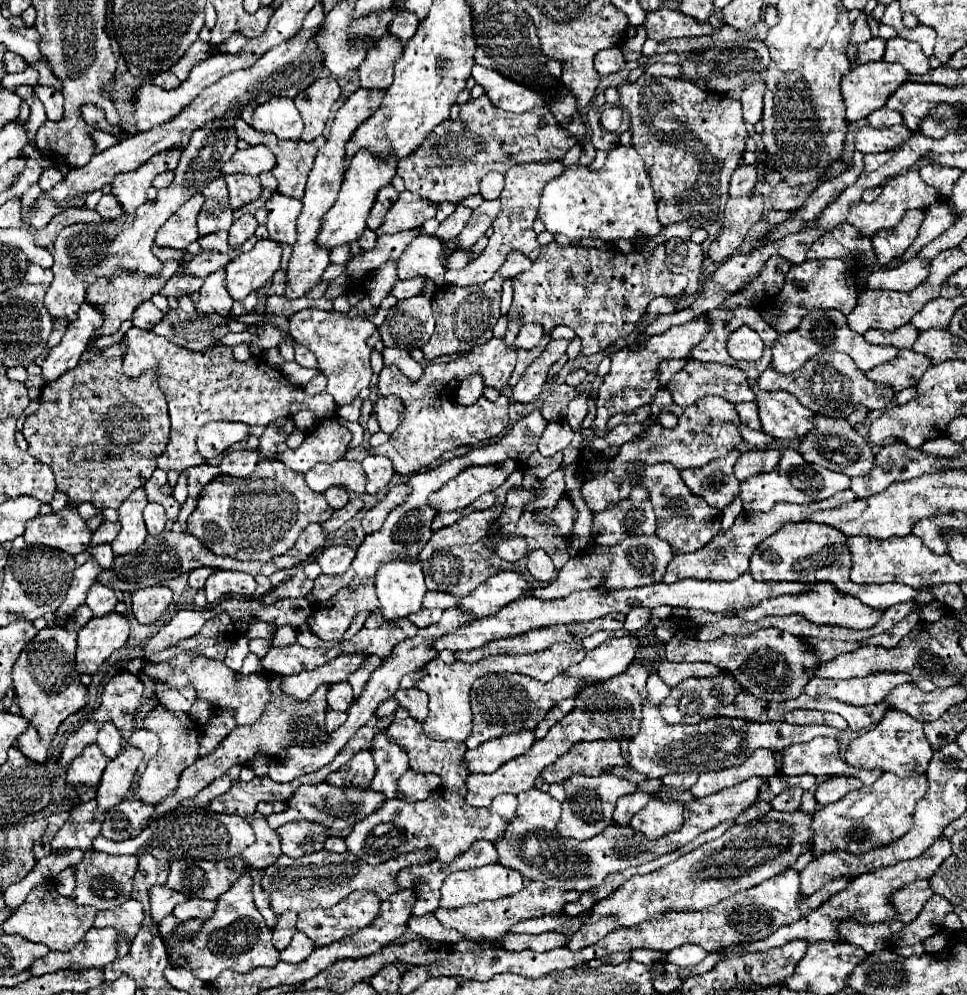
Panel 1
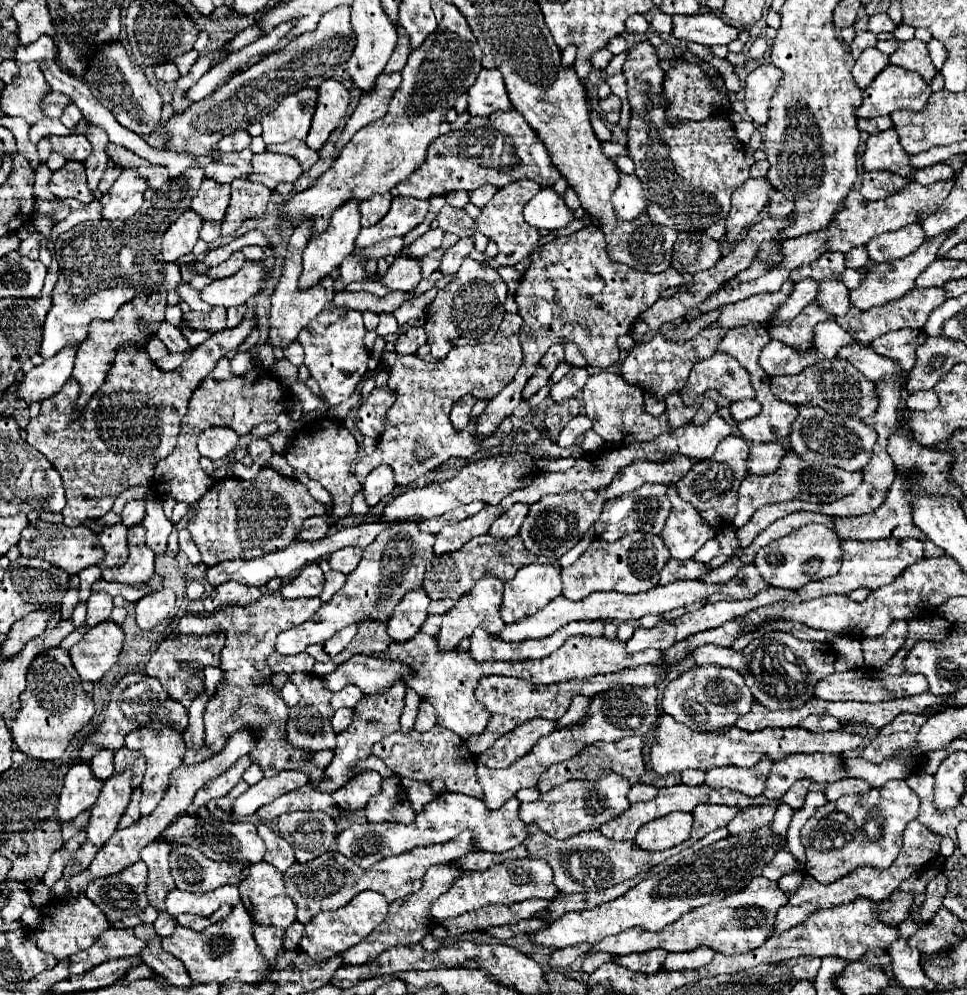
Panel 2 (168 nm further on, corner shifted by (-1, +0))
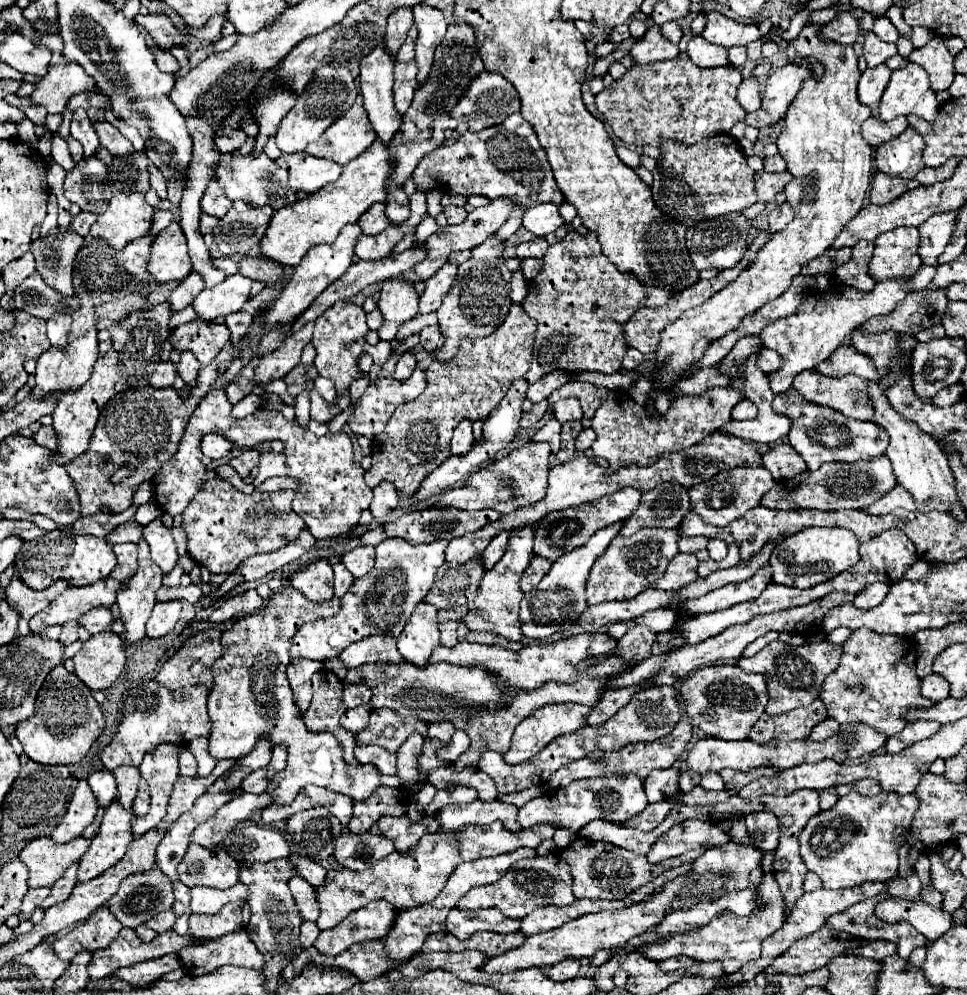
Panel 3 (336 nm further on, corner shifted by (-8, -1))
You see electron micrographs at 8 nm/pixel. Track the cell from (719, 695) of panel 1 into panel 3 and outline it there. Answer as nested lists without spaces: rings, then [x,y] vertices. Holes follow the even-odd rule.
[[[706,666],[682,682],[684,710],[704,734],[722,740],[744,740],[768,704],[764,674],[748,674],[738,666]]]

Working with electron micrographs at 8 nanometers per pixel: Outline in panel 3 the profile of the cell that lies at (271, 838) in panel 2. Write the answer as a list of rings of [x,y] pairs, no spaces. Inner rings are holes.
[[[292,854],[292,860],[296,860],[296,868],[298,868],[298,874],[310,882],[312,886],[320,888],[326,884],[326,868],[320,866],[318,862],[310,860],[310,858],[302,858],[302,856],[296,856]]]

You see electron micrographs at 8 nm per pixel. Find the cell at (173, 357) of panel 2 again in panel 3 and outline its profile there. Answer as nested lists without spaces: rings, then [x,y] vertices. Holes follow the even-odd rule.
[[[160,362],[156,372],[150,378],[150,386],[152,388],[170,388],[172,382],[176,378],[176,366],[172,362]]]

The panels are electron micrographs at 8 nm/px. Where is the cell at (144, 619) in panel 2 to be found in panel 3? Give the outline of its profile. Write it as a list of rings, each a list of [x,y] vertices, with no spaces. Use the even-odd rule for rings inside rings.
[[[178,600],[156,602],[156,606],[152,608],[152,614],[150,614],[150,620],[146,624],[148,638],[162,638],[168,632],[172,632],[178,618],[180,618],[180,602]]]

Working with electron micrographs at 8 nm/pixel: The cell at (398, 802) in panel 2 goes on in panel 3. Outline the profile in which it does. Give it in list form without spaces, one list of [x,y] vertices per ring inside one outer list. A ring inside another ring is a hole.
[[[382,816],[378,820],[378,828],[380,834],[384,834],[388,840],[392,840],[396,852],[410,852],[418,840],[426,834],[426,832],[438,832],[440,824],[436,818],[424,818],[420,824],[412,824],[406,816],[394,818],[394,816]]]

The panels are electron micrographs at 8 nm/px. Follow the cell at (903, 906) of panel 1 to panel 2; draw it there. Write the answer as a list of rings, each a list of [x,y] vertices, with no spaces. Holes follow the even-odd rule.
[[[939,873],[931,883],[927,883],[925,901],[923,901],[923,907],[919,911],[923,923],[929,923],[929,919],[933,919],[933,915],[941,907],[941,901],[945,897],[945,891],[947,891],[947,879],[945,879],[943,873]]]

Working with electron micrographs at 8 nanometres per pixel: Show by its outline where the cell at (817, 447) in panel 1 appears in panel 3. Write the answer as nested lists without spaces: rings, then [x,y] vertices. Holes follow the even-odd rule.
[[[794,388],[776,394],[772,408],[776,414],[786,414],[790,418],[792,422],[788,432],[790,446],[804,456],[808,470],[818,470],[826,462],[826,448],[828,448],[828,460],[840,460],[840,462],[868,460],[884,454],[888,448],[888,434],[878,424],[846,418],[840,412],[834,412],[832,408],[812,404],[806,398],[802,398]]]

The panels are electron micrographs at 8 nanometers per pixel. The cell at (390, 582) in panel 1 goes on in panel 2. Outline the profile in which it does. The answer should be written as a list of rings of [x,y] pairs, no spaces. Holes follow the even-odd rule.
[[[423,587],[407,591],[387,621],[389,637],[393,641],[409,641],[409,637],[413,637],[419,631],[421,623],[427,619],[429,603],[431,599]]]

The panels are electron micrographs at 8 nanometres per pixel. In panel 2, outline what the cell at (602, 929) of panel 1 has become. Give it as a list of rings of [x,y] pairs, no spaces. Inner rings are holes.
[[[581,943],[581,945],[573,945],[573,947],[565,947],[565,949],[557,949],[551,957],[551,967],[569,967],[579,955],[585,955],[591,951],[593,945],[589,943]]]

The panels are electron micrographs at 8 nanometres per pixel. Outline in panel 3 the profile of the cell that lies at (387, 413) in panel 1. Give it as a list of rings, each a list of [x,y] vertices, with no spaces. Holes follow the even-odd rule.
[[[416,366],[412,376],[405,381],[398,381],[394,378],[376,378],[376,380],[370,380],[368,388],[364,390],[364,394],[358,398],[358,402],[354,404],[354,410],[348,418],[348,426],[354,434],[358,436],[366,436],[366,438],[376,438],[380,436],[380,432],[386,428],[392,412],[396,410],[396,406],[404,404],[404,402],[409,402],[414,400],[416,396],[420,396],[424,392],[428,380],[426,380],[426,370],[422,366]]]

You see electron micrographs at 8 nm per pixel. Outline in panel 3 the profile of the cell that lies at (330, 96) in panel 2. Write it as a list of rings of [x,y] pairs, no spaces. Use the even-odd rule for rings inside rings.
[[[360,96],[356,98],[356,104],[340,118],[332,128],[320,136],[314,144],[308,144],[304,152],[328,158],[338,164],[348,164],[356,156],[360,156],[372,142],[376,140],[376,132],[372,132],[370,120],[364,112]]]

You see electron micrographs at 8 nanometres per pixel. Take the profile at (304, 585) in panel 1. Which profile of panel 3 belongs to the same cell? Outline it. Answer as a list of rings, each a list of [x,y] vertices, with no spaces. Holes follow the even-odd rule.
[[[316,560],[296,574],[292,574],[292,586],[300,590],[312,602],[324,602],[334,596],[332,566],[328,560]]]

